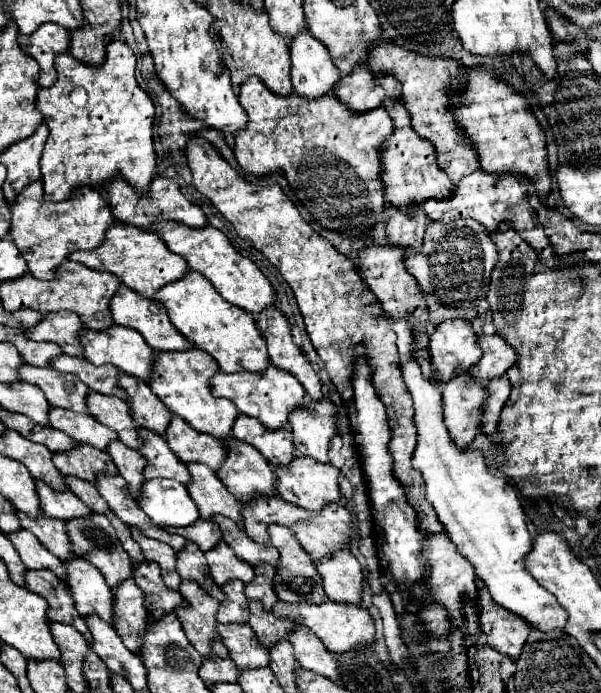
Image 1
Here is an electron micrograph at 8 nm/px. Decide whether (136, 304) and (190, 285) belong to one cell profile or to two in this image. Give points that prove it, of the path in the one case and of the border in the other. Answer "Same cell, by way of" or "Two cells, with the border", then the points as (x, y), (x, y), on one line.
Two cells, with the border (155, 298), (162, 302), (162, 305), (166, 308), (172, 325), (186, 339), (189, 339), (195, 345), (195, 348)

